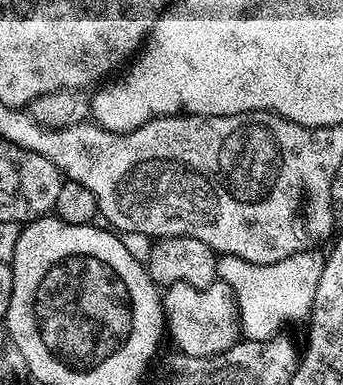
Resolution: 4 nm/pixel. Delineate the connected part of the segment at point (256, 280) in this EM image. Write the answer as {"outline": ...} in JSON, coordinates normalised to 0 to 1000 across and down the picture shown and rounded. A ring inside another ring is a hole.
{"outline":[[[880,657],[840,662],[805,683],[720,683],[688,662],[647,662],[636,670],[636,714],[644,738],[682,761],[694,790],[700,865],[723,886],[781,886],[813,873],[831,844],[854,834],[889,836],[921,777],[921,745],[939,709],[880,709]],[[857,678],[857,709],[834,709],[822,688]]]}

